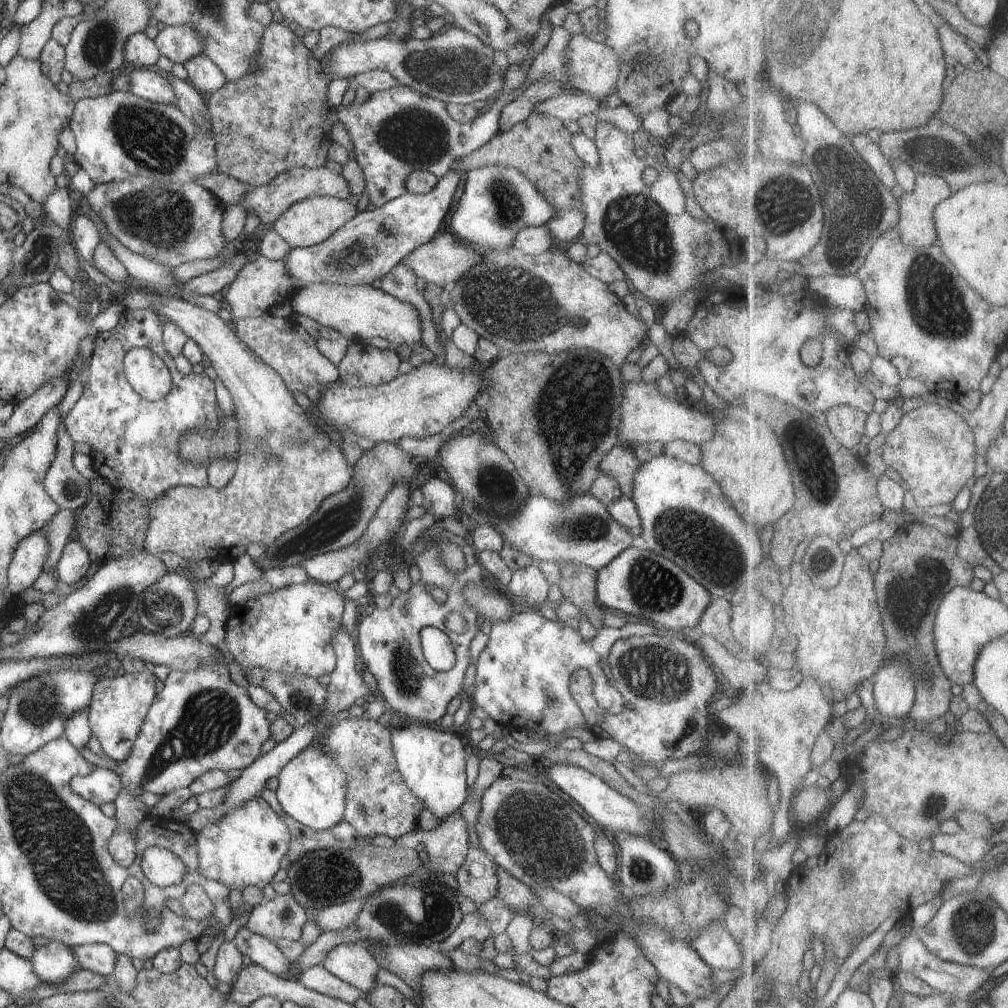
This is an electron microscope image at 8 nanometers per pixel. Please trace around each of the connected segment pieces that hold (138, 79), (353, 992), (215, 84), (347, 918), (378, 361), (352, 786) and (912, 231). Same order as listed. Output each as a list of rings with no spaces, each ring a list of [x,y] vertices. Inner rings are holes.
[[[137,67],[130,75],[130,92],[147,101],[177,106],[177,96],[171,82],[156,67]]]
[[[316,965],[300,972],[297,981],[304,983],[309,989],[323,995],[343,1000],[353,1005],[358,998],[364,996],[362,991],[351,984],[341,981],[340,978],[330,974],[322,965]]]
[[[198,53],[186,59],[186,62],[183,62],[183,66],[188,72],[186,81],[199,93],[213,93],[226,84],[227,78],[225,74],[218,68],[218,65],[204,53]]]
[[[356,899],[318,909],[317,911],[307,911],[310,921],[320,927],[323,932],[337,931],[353,925],[357,914],[362,910],[365,899]]]
[[[349,342],[344,358],[337,365],[339,380],[352,387],[380,386],[399,375],[400,362],[393,350]]]
[[[362,716],[335,721],[327,733],[328,745],[325,751],[337,754],[336,762],[347,776],[343,820],[370,839],[376,834],[386,834],[397,839],[402,834],[417,829],[420,813],[426,806],[406,786],[402,773],[398,770],[390,730],[378,721]]]
[[[919,174],[914,192],[907,192],[901,198],[901,228],[904,242],[910,246],[926,247],[938,244],[937,208],[941,202],[954,194],[953,186],[943,176],[937,174]]]

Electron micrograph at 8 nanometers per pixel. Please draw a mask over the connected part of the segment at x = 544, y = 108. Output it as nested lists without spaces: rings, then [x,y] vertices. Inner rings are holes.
[[[567,91],[537,104],[534,113],[561,121],[566,119],[577,121],[582,116],[596,112],[601,106],[602,102],[589,94]]]

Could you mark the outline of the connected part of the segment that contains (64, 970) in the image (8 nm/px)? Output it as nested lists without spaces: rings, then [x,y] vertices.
[[[50,940],[48,944],[36,948],[30,960],[40,981],[57,987],[63,985],[72,972],[80,969],[71,947],[65,944]]]

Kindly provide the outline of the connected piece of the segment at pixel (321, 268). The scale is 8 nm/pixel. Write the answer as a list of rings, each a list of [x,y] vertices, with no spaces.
[[[456,167],[438,179],[437,185],[426,194],[405,192],[370,211],[360,211],[324,242],[311,247],[294,247],[283,258],[285,271],[299,287],[313,283],[371,285],[374,280],[388,274],[394,266],[419,246],[430,242],[440,230],[446,214],[450,212],[456,186],[465,170]]]

